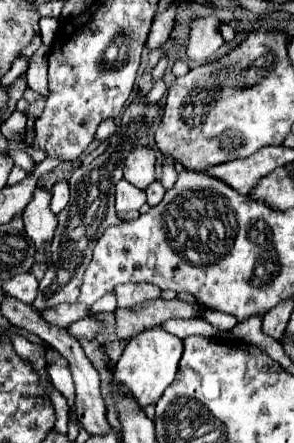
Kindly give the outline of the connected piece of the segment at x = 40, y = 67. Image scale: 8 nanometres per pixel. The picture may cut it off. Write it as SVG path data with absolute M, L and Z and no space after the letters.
M40 46L38 52L28 60L28 86L38 92L40 96L48 96L48 82L46 82L46 58L48 58L48 50L50 46Z

